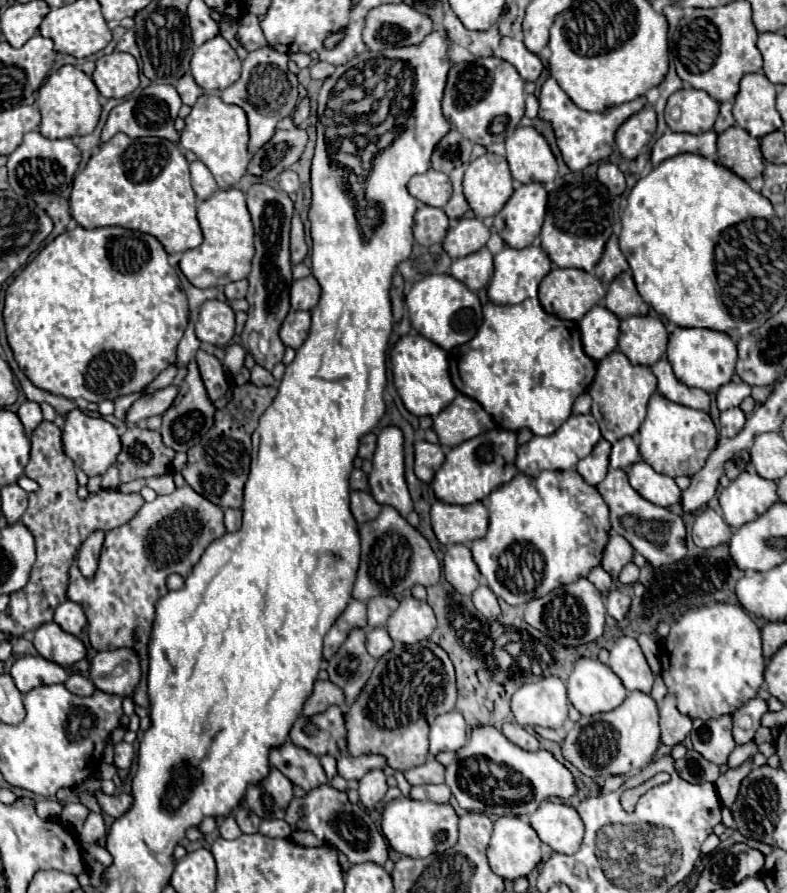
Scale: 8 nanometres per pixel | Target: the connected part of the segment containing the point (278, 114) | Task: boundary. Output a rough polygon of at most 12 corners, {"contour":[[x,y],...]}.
{"contour":[[251,51],[221,93],[249,119],[249,153],[293,113],[299,91],[287,55]]}

